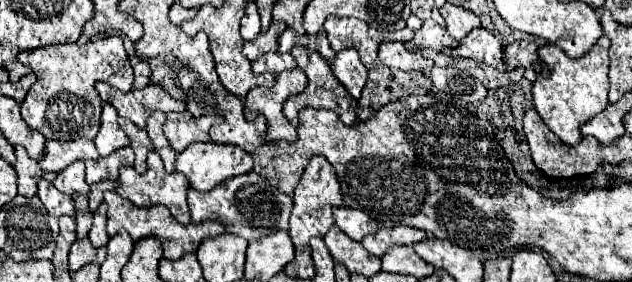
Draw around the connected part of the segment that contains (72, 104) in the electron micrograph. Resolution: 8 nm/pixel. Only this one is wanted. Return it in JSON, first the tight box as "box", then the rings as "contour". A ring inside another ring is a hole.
{"box":[18,36,132,140],"contour":[[[110,36],[86,44],[54,44],[38,50],[24,50],[18,60],[32,68],[36,82],[28,90],[22,108],[24,122],[48,140],[92,140],[100,126],[102,100],[94,88],[98,80],[116,84],[118,90],[132,90],[132,66],[122,46],[122,36]]]}

